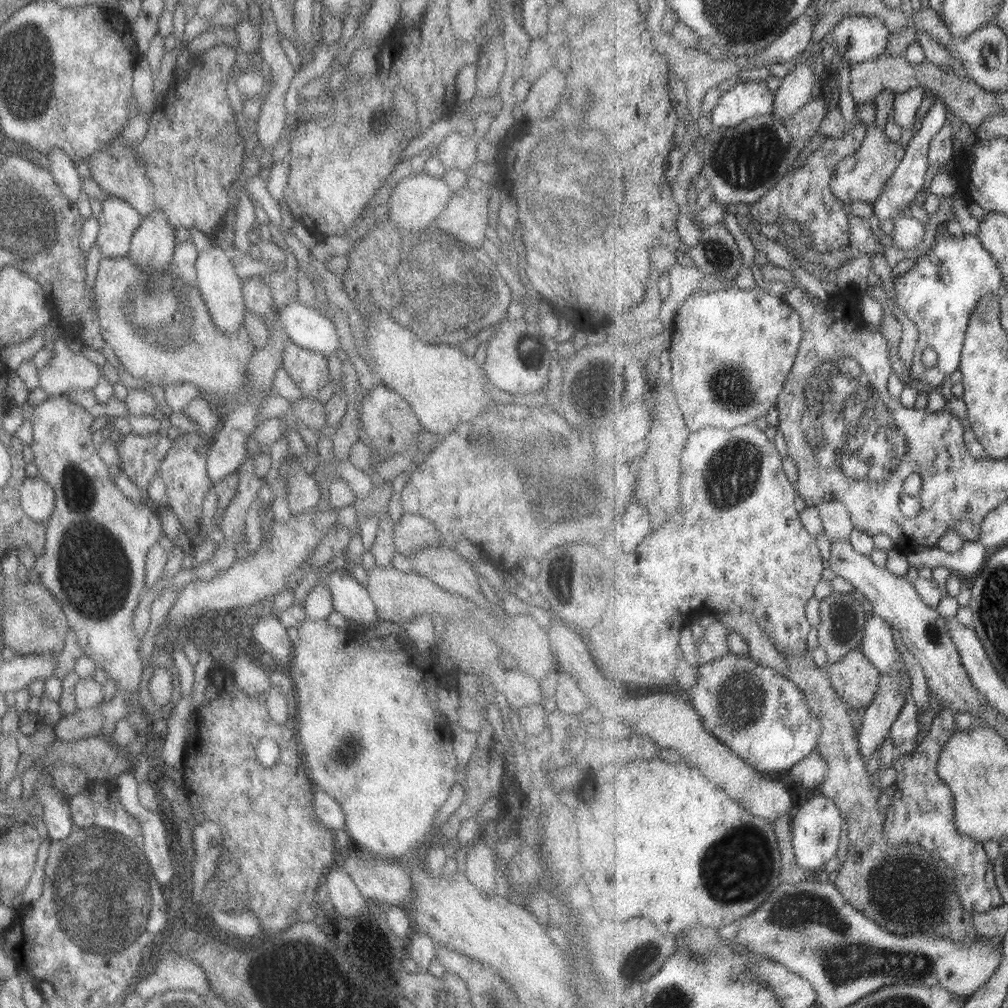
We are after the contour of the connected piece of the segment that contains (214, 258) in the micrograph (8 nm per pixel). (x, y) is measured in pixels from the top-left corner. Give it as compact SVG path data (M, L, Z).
M212 245L209 250L197 254L194 262L196 272L194 287L202 298L205 309L209 313L211 324L215 326L215 329L224 334L233 334L242 326L245 309L241 296L240 282L242 279L235 274L227 253L228 251Z

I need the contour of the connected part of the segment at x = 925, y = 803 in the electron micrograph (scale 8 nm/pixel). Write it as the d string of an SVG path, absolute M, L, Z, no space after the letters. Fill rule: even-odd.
M949 708L937 713L926 737L912 754L901 754L894 760L897 790L887 807L884 838L890 843L909 843L941 857L956 874L957 892L964 907L971 912L989 912L1006 902L996 881L994 861L983 843L960 833L956 825L955 798L952 789L939 777L938 764L945 743L956 734L954 714Z

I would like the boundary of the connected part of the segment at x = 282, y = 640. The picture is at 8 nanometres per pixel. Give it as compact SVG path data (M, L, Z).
M256 612L257 619L251 627L253 640L257 648L271 654L273 658L285 662L292 655L292 645L288 640L286 628L279 622L275 614Z

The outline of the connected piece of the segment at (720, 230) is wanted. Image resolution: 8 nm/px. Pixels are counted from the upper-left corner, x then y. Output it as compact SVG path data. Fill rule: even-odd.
M720 225L705 226L698 245L687 249L688 255L710 278L732 281L741 270L741 250L733 234Z

